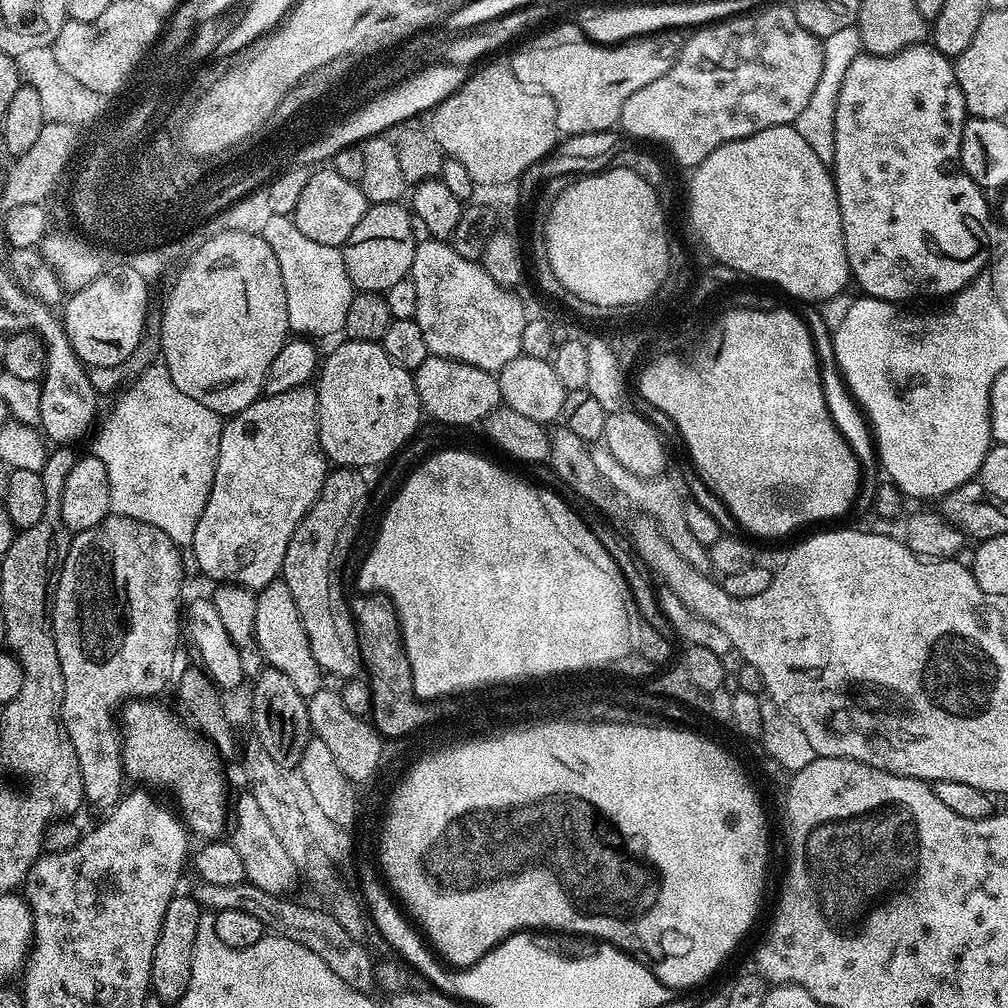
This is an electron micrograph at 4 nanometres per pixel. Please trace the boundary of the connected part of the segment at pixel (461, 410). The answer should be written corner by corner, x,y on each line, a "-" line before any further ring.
429,354
426,362
414,373
420,407
440,424
476,424
487,421
488,415
501,407
500,382
493,373
478,370
476,366
462,364

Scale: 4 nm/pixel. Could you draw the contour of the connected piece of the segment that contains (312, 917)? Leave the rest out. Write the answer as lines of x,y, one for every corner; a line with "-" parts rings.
247,882
234,886
204,884
202,890
202,904
205,909
213,913
222,910
246,910
246,914
254,914
254,918
258,918
258,922
262,922
269,933
290,938
290,942
298,942
298,946
306,946
306,950
318,954
318,958
322,958
322,962
326,962
326,966
330,966
330,970
334,970
334,974
338,974
338,978
342,978
346,986
366,993
371,993
377,987
374,957
367,952
359,939
346,932
331,911
318,912
314,908
306,908
288,900
292,898
258,890
258,886

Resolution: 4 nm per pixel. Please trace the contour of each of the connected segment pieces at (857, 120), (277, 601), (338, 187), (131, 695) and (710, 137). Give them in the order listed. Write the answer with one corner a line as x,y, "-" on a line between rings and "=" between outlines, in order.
931,43
915,44
892,56
861,54
854,58
854,62
850,62
850,70
846,70
846,78
842,78
842,90
838,94
834,150
830,164
834,169
838,206
842,214
842,234
846,246
848,270
851,279
860,287
859,291
863,295
893,302
912,300
915,296
951,298
989,267
993,259
994,242
992,246
992,216
988,213
988,200
984,197
987,195
985,189
979,188
964,173
964,167
960,164
960,147
965,119
964,95
958,86
953,61
943,56
937,48
933,48
=
283,578
270,581
265,588
256,592
256,605
258,611
254,614
254,644
263,654
265,665
286,674
294,690
298,690
298,694
305,698
318,694
318,690
324,686
326,674
318,666
310,650
310,640
306,638
306,630
298,614
298,602
294,602
290,586
286,586
=
324,166
309,175
306,187
298,198
298,206
291,214
291,220
311,241
340,248
348,241
350,234
354,234
354,226
362,222
369,207
359,184
346,182
346,178
340,177
331,167
=
110,514
98,526
85,532
77,532
72,537
72,545
64,559
60,571
60,581
56,587
56,598
52,601
52,637
58,650
58,662
62,662
62,682
64,697
60,719
64,721
64,729
74,746
74,754
78,754
78,766
82,770
82,786
84,799
96,808
111,810
120,803
125,791
126,773
124,771
124,753
122,751
122,728
118,723
118,713
129,702
140,702
145,698
156,698
156,695
168,684
172,676
172,667
176,664
176,642
182,634
182,600
180,604
180,583
184,580
184,564
180,561
181,549
158,526
150,526
150,522
138,522
138,518
126,518
=
791,7
764,8
754,12
713,22
693,31
693,36
685,39
670,70
666,70
662,78
654,78
650,86
636,88
634,94
620,105
619,127
640,140
657,140
665,144
672,151
673,158
691,170
726,142
741,140
770,126
795,125
798,114
802,114
806,102
810,102
810,94
814,94
814,86
818,86
824,45
821,37
802,30

